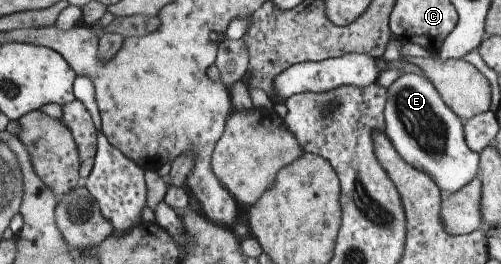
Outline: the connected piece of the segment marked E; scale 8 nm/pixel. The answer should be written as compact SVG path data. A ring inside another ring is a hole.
M402 74L385 90L385 134L408 165L427 173L444 194L458 191L474 176L480 175L480 156L467 146L464 121L444 103L426 76Z

